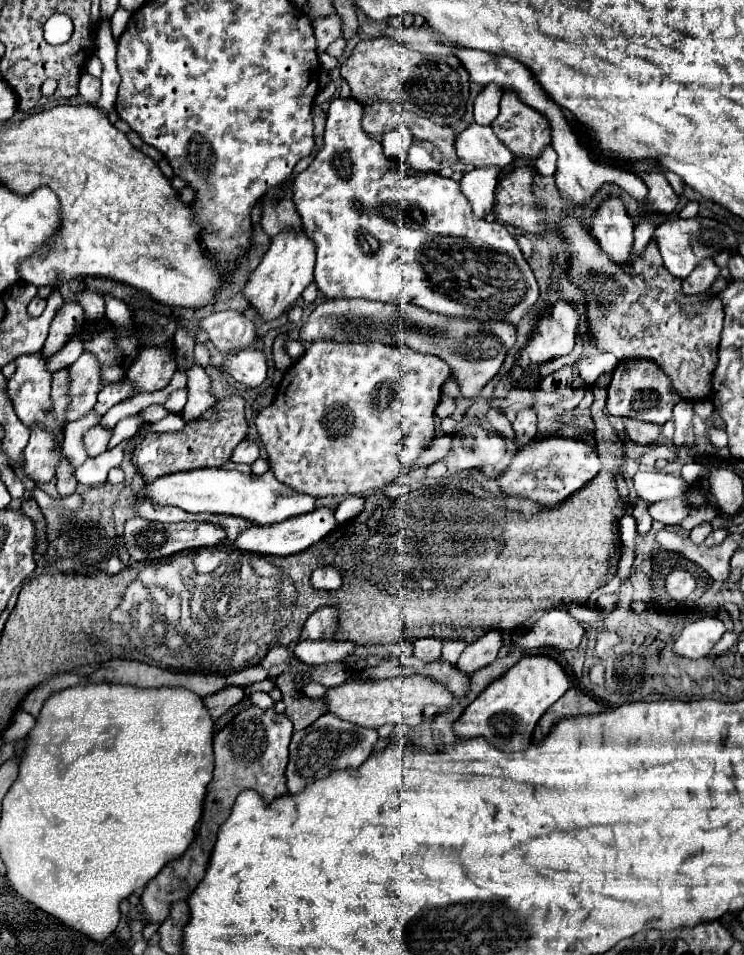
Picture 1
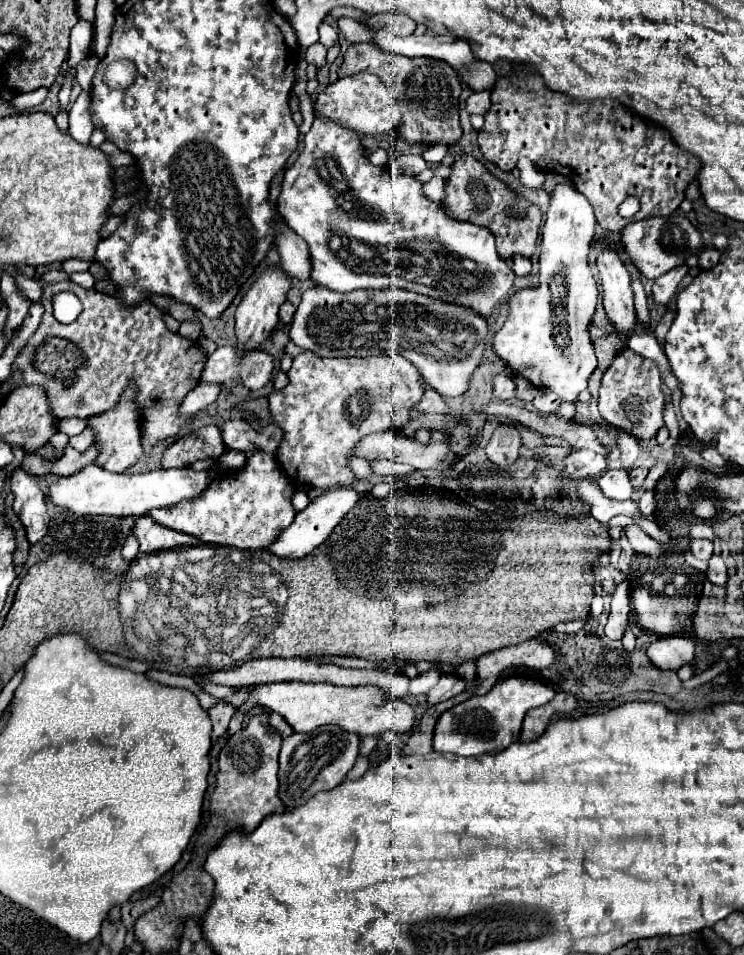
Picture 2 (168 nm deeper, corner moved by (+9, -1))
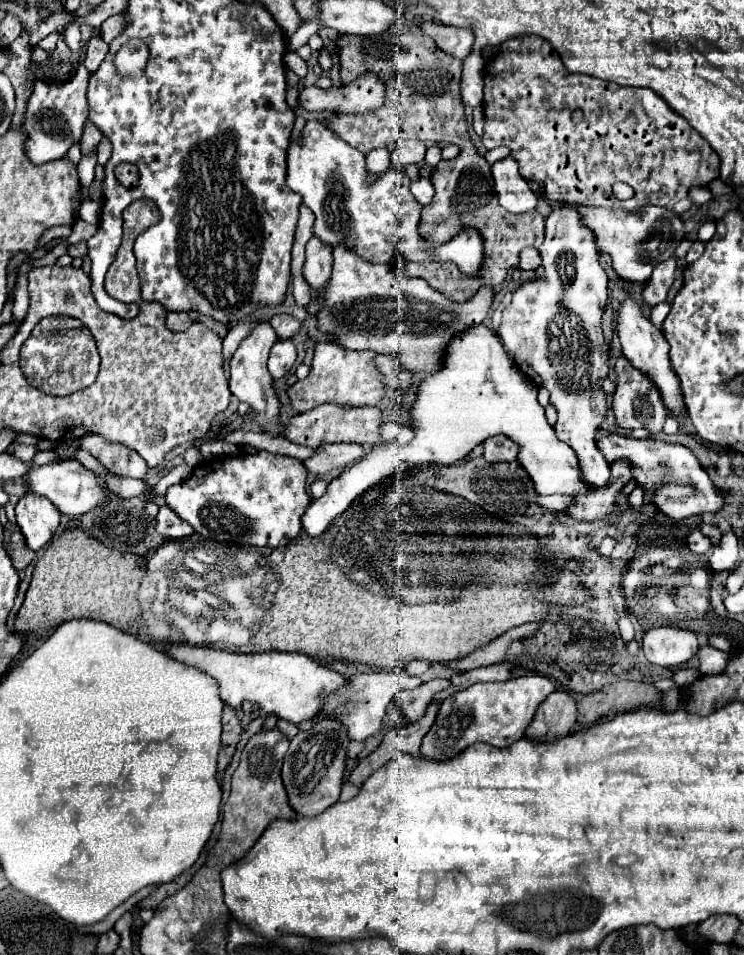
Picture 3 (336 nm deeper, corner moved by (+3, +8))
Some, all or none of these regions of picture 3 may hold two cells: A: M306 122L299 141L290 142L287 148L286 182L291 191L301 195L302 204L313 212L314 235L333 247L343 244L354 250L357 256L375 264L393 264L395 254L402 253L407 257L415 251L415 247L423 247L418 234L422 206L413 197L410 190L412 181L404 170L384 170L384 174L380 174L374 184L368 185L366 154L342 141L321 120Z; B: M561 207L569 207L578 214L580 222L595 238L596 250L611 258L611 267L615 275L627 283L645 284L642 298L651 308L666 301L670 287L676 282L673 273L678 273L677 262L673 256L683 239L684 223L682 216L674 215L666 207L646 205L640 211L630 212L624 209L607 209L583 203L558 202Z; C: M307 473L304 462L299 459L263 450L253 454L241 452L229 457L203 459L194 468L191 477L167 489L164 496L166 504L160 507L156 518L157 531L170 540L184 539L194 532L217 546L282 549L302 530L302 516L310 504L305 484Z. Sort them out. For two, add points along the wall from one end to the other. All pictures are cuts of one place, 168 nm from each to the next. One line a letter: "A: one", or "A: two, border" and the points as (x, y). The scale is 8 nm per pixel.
A: one
B: two, border (672, 257), (660, 262), (653, 269), (645, 284)
C: two, border (165, 504), (178, 514), (194, 531)

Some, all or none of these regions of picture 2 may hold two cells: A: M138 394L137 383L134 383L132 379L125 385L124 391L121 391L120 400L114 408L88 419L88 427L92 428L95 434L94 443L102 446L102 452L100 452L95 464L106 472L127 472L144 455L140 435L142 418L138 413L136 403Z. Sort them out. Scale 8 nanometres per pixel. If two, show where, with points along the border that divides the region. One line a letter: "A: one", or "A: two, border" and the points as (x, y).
A: one

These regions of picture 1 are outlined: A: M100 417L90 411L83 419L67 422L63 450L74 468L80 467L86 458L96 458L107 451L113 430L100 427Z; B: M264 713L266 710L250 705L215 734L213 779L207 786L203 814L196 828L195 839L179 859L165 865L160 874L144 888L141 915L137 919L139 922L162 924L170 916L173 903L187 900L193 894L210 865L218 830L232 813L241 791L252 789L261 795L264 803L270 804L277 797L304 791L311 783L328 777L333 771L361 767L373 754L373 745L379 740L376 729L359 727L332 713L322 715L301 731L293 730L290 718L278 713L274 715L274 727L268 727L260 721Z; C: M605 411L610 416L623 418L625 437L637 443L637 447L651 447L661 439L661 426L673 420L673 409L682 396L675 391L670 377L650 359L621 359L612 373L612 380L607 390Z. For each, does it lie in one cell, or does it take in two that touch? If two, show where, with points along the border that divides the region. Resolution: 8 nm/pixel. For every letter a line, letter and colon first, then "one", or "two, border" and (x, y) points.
A: two, border (98, 424), (94, 424), (82, 436), (83, 449), (88, 457)
B: two, border (293, 730), (288, 745), (288, 759), (284, 770), (286, 788), (289, 793)
C: two, border (623, 418), (629, 417), (643, 420), (660, 426)

